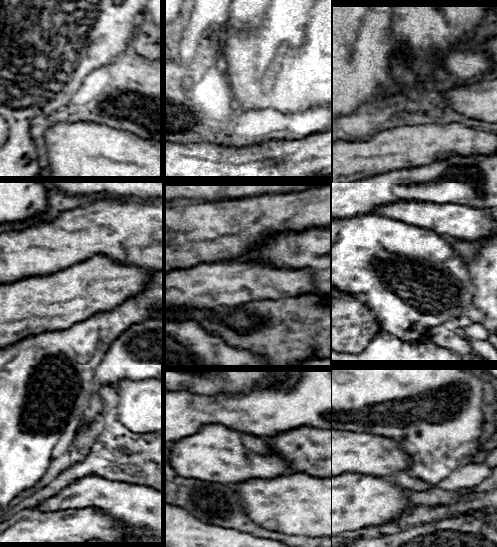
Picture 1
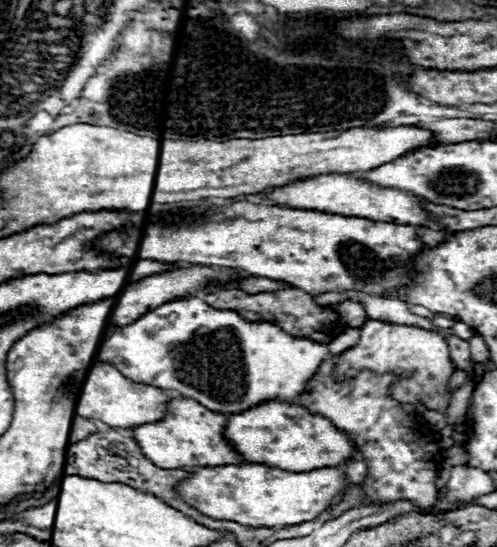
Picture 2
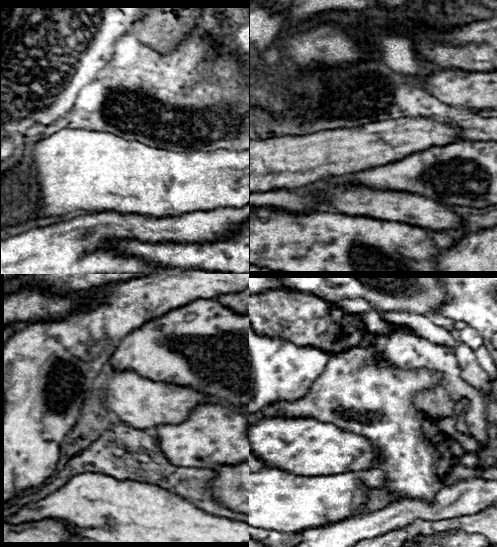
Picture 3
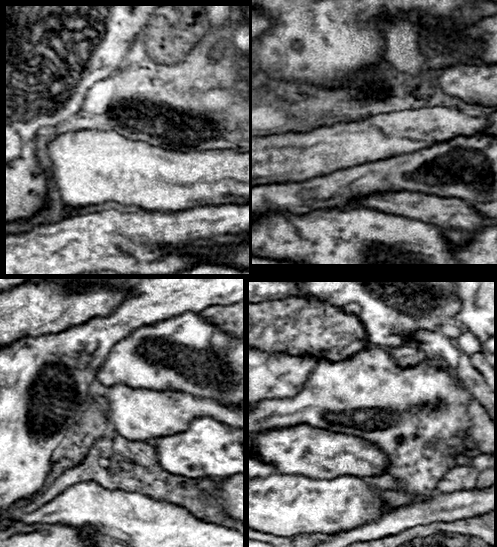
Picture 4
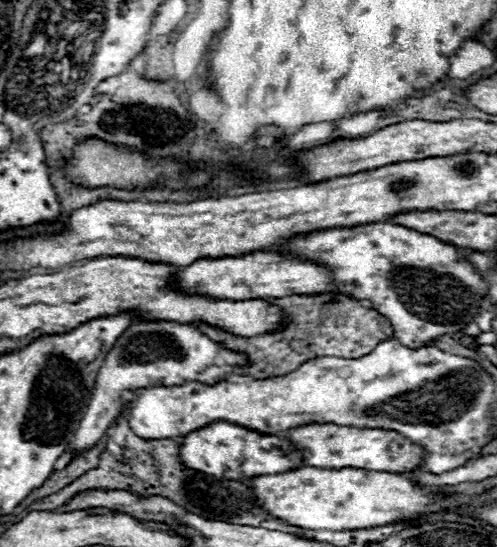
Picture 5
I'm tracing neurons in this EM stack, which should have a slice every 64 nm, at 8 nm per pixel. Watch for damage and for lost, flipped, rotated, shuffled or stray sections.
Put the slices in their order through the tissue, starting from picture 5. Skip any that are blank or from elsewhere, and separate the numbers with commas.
5, 1, 4, 3, 2

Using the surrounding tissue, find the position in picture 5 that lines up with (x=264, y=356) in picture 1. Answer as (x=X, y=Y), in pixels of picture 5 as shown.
(x=266, y=353)

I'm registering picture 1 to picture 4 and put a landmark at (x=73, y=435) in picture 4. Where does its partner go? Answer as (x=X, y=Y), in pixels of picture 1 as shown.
(x=74, y=425)

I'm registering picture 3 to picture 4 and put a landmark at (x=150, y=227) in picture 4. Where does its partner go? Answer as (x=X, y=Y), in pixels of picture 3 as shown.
(x=145, y=228)

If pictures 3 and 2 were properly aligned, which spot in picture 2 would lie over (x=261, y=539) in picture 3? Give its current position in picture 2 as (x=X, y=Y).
(x=253, y=533)

